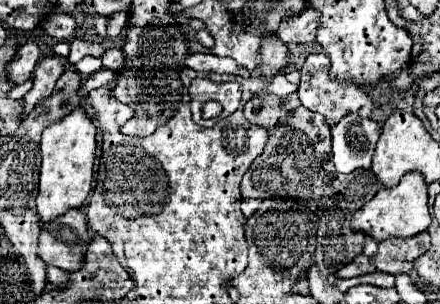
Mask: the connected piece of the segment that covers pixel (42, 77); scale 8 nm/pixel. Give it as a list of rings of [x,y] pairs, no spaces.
[[[44,57],[38,61],[38,65],[34,69],[34,87],[24,97],[24,115],[28,115],[30,109],[38,101],[42,101],[44,97],[48,97],[52,93],[62,71],[64,71],[64,65],[60,63],[58,57]]]

